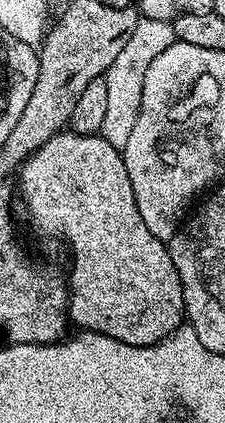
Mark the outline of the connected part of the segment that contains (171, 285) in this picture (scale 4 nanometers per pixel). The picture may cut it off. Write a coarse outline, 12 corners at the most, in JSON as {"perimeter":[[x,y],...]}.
{"perimeter":[[64,130],[17,173],[71,247],[76,329],[149,346],[184,327],[171,249],[123,153]]}

